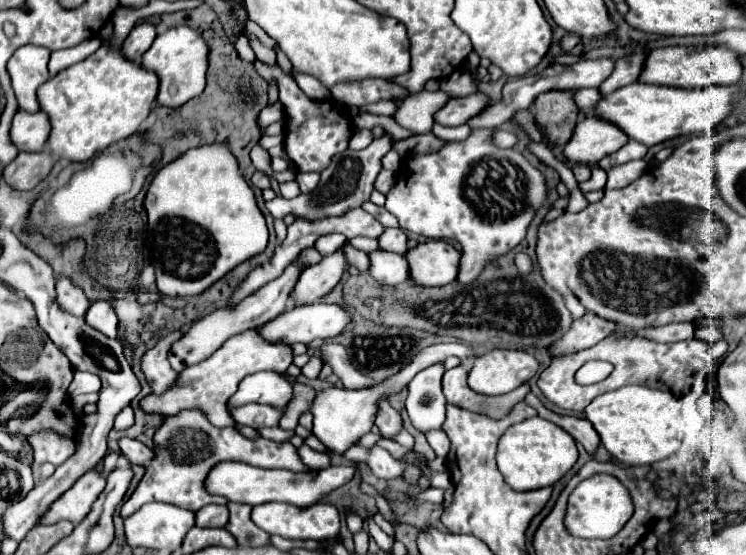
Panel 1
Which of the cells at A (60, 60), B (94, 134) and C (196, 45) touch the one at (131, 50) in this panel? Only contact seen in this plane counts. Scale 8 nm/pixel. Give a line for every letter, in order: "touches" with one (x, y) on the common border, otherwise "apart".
A: apart
B: touches (127, 56)
C: touches (150, 46)

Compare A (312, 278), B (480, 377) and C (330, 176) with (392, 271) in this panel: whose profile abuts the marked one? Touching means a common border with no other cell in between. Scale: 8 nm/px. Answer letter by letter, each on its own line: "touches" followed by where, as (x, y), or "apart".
A: apart
B: apart
C: apart

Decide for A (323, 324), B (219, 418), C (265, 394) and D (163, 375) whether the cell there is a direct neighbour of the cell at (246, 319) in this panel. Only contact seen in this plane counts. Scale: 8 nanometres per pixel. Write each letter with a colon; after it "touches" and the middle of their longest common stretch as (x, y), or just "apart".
A: touches (275, 316)
B: touches (219, 346)
C: apart
D: touches (170, 349)

